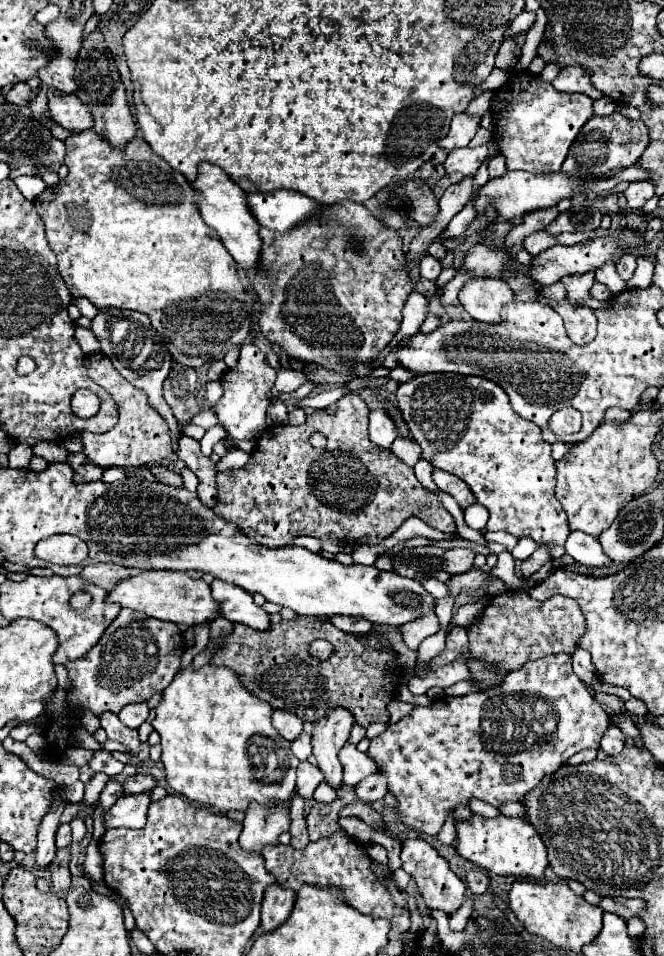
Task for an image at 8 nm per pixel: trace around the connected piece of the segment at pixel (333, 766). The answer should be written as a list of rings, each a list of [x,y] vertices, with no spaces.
[[[335,707],[331,713],[327,713],[327,717],[321,717],[313,723],[313,755],[319,761],[319,769],[325,773],[325,779],[335,789],[339,789],[343,783],[337,753],[349,739],[353,723],[353,715],[343,707]]]

